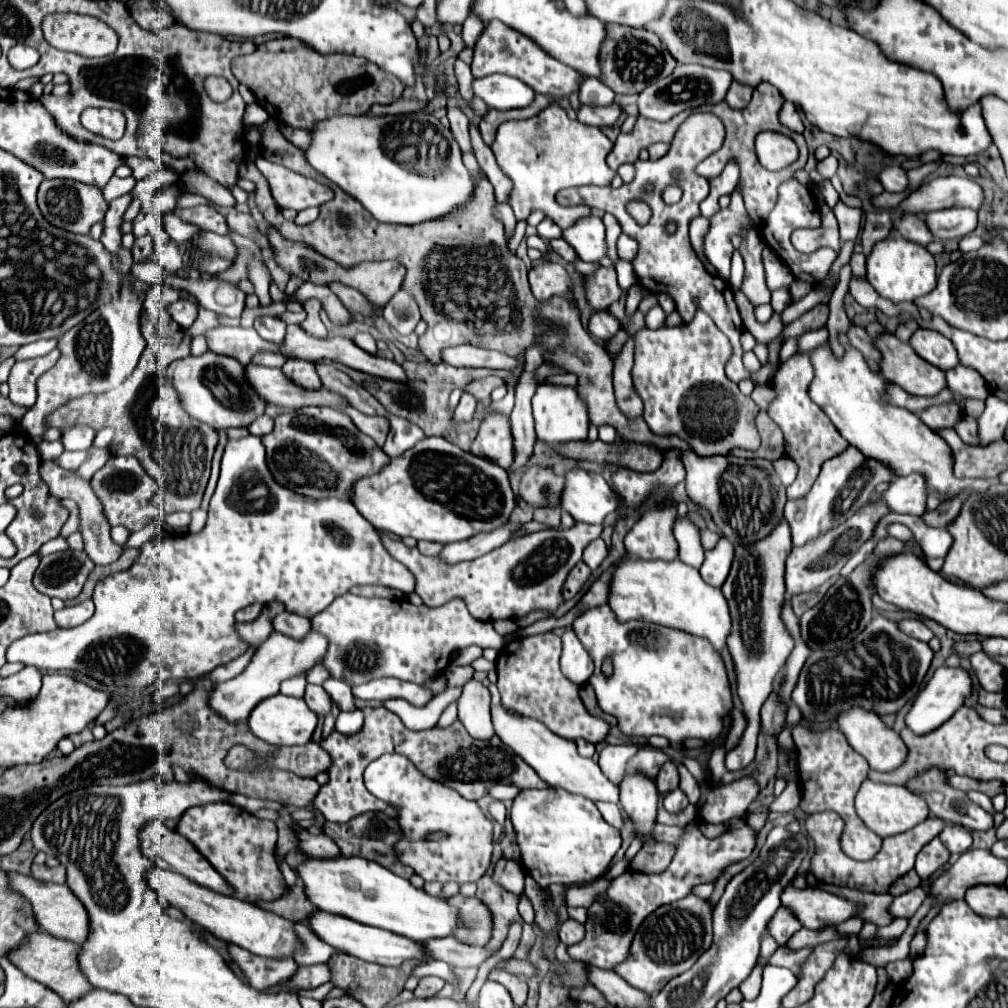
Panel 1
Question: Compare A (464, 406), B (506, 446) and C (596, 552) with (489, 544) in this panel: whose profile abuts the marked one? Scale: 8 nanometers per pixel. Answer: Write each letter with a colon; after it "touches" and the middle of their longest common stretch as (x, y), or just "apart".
A: apart
B: apart
C: apart

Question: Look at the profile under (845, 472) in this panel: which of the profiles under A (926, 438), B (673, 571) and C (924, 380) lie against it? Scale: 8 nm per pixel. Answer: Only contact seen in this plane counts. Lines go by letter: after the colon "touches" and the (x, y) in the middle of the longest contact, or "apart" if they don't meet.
A: touches (873, 458)
B: apart
C: apart

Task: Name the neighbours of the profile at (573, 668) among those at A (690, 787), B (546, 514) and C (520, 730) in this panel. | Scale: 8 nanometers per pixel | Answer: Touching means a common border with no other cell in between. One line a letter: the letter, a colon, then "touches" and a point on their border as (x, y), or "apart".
A: apart
B: apart
C: apart

